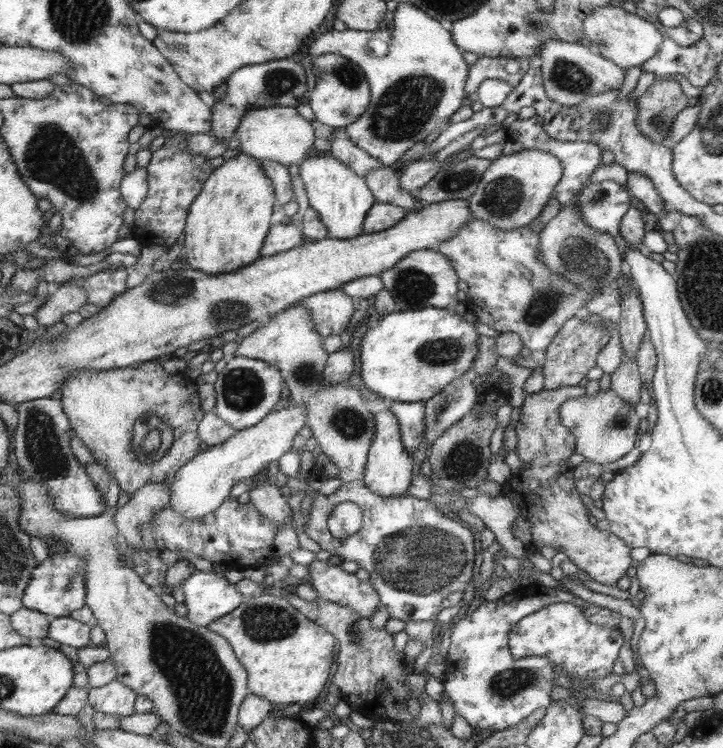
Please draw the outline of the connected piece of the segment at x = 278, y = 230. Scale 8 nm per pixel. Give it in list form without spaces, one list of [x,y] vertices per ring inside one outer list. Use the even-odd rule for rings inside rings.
[[[278,219],[270,228],[268,238],[261,249],[262,257],[278,255],[297,248],[305,241],[304,233],[300,226],[290,224],[288,221]]]

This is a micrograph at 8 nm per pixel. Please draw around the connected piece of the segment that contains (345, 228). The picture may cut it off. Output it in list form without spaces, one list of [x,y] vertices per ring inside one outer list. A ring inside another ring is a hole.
[[[313,152],[299,165],[300,178],[308,192],[309,206],[319,215],[328,230],[328,237],[350,240],[365,233],[364,222],[370,208],[378,201],[364,177],[358,176],[345,162],[330,153]]]

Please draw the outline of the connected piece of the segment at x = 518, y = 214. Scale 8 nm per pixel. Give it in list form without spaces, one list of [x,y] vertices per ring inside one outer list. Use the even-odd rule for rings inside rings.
[[[523,149],[508,156],[501,155],[493,160],[485,175],[482,176],[477,191],[468,198],[469,208],[473,212],[474,219],[488,222],[492,228],[498,228],[498,230],[514,230],[514,228],[529,226],[545,210],[563,175],[564,165],[552,153]]]

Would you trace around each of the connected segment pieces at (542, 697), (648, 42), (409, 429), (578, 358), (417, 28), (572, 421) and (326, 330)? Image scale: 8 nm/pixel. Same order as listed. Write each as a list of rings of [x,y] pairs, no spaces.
[[[533,582],[527,586],[518,586],[515,592],[500,598],[496,601],[480,601],[480,607],[476,608],[470,616],[458,617],[450,623],[450,648],[448,650],[446,668],[443,681],[443,692],[448,694],[448,698],[453,701],[456,709],[455,713],[461,716],[472,726],[472,728],[490,728],[492,732],[506,730],[517,724],[524,722],[530,714],[542,707],[550,704],[550,678],[554,678],[552,668],[556,668],[552,660],[542,656],[515,658],[509,649],[509,636],[512,629],[516,627],[526,616],[534,614],[542,608],[557,604],[571,603],[584,610],[585,616],[593,624],[605,628],[606,626],[616,626],[620,620],[620,613],[610,611],[600,606],[592,605],[582,598],[575,596],[558,588],[546,587],[538,582]]]
[[[614,3],[612,7],[602,7],[592,11],[585,18],[585,36],[598,46],[600,54],[624,69],[641,66],[646,60],[652,59],[662,44],[663,34],[651,21],[635,15],[624,5]]]
[[[391,402],[388,410],[395,414],[400,424],[404,448],[412,454],[422,442],[425,429],[425,402]]]
[[[583,314],[574,316],[565,326],[558,331],[556,338],[550,343],[545,350],[546,358],[544,364],[539,366],[544,376],[544,387],[546,390],[556,390],[556,388],[578,386],[580,380],[588,374],[588,370],[596,366],[596,358],[598,358],[598,350],[602,350],[610,340],[610,334],[590,326],[584,322],[586,317]]]
[[[400,2],[393,12],[394,29],[378,29],[376,31],[359,31],[346,29],[344,31],[330,30],[314,40],[310,46],[312,56],[336,53],[354,61],[365,72],[372,92],[372,102],[369,110],[362,115],[357,123],[344,128],[348,139],[371,158],[378,160],[383,166],[390,167],[402,158],[416,143],[421,143],[434,130],[444,131],[452,114],[462,106],[464,100],[464,84],[469,76],[470,66],[462,58],[462,50],[458,47],[453,32],[442,28],[440,21],[418,8],[416,4]]]
[[[600,390],[597,396],[586,394],[562,404],[561,424],[577,436],[577,453],[582,454],[586,461],[612,464],[624,458],[636,444],[638,416],[630,406],[633,405],[628,405],[614,390]]]
[[[341,289],[319,292],[302,299],[301,302],[306,308],[310,308],[314,325],[323,337],[340,334],[346,330],[346,324],[354,314],[352,298]]]

